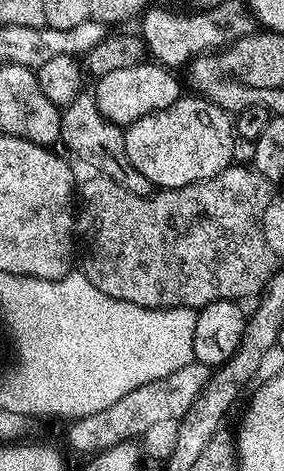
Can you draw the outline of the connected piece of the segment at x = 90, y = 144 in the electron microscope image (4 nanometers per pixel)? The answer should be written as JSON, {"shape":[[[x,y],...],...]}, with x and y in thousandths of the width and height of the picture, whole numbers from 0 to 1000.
{"shape":[[[289,193],[243,223],[222,225],[211,244],[211,299],[268,333],[285,333],[310,350],[327,350],[342,369],[401,380],[444,406],[472,406],[472,414],[521,414],[542,395],[458,346],[437,310],[437,274],[387,261],[373,244],[345,231],[345,219],[320,195]]]}

